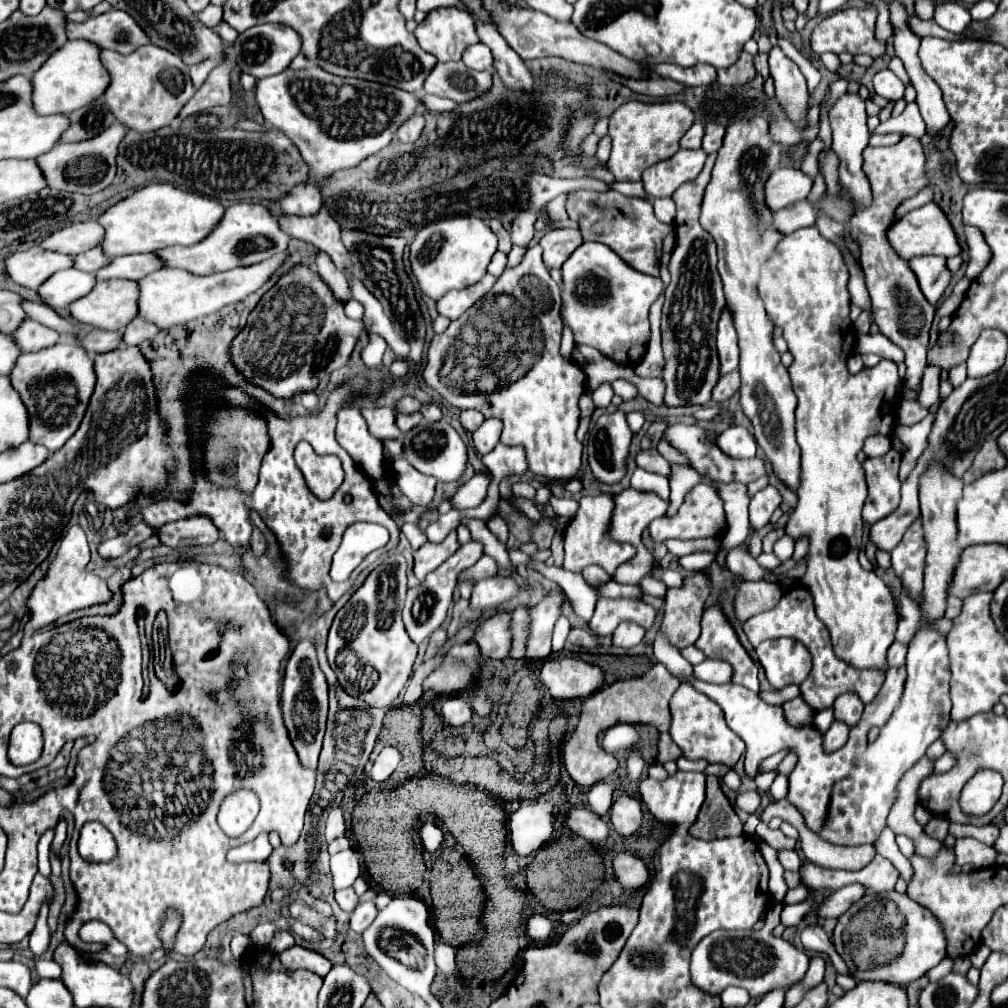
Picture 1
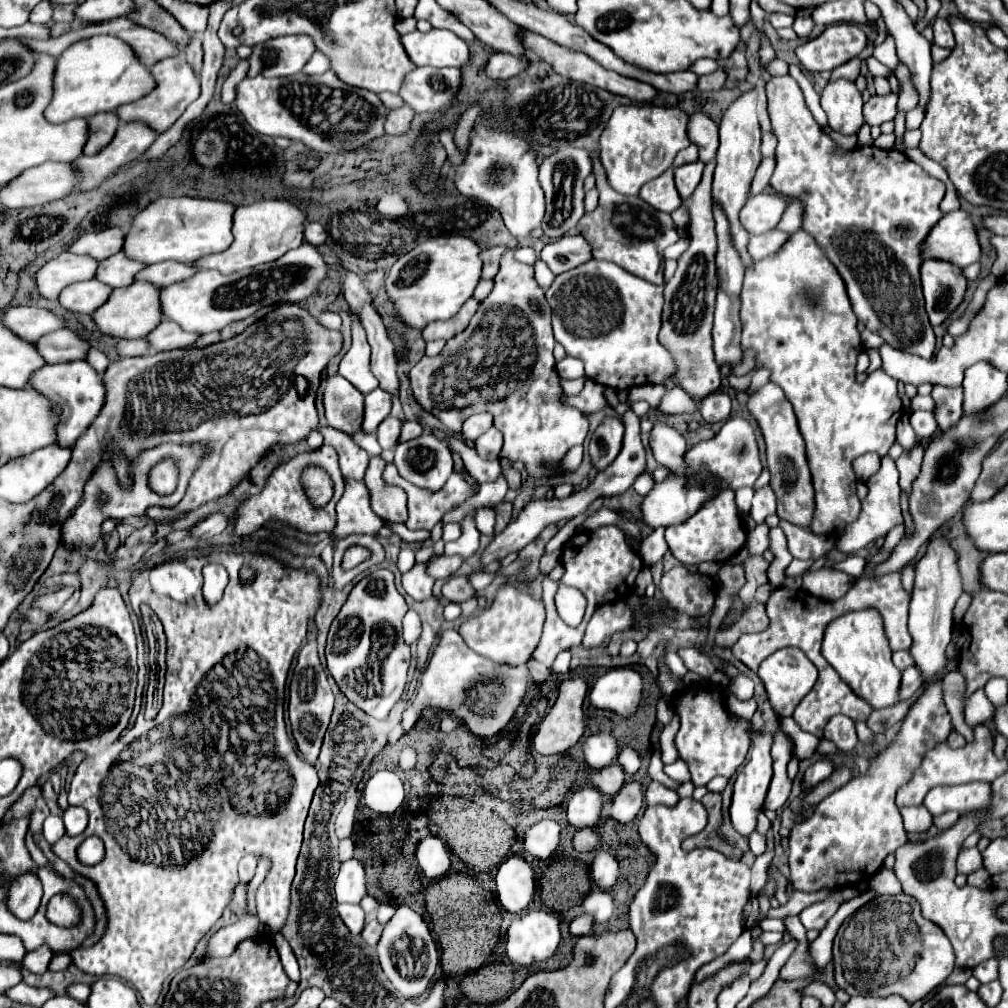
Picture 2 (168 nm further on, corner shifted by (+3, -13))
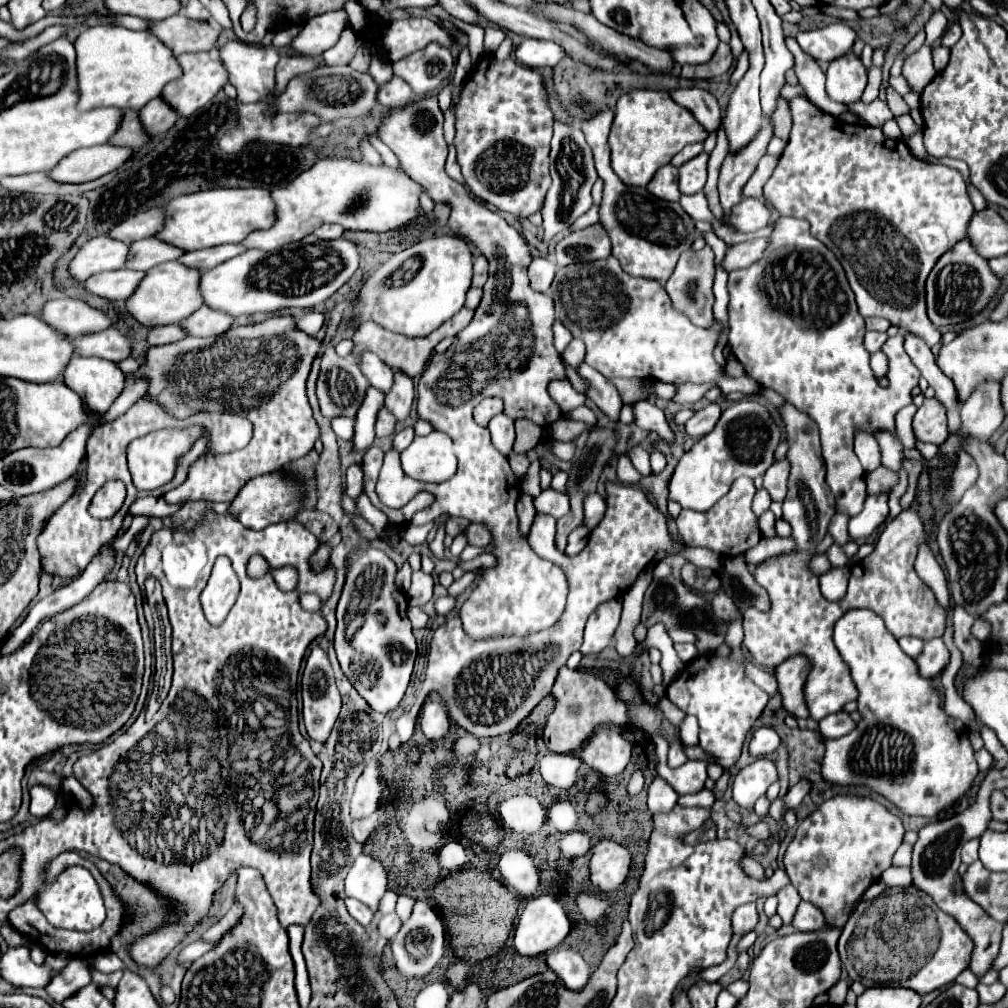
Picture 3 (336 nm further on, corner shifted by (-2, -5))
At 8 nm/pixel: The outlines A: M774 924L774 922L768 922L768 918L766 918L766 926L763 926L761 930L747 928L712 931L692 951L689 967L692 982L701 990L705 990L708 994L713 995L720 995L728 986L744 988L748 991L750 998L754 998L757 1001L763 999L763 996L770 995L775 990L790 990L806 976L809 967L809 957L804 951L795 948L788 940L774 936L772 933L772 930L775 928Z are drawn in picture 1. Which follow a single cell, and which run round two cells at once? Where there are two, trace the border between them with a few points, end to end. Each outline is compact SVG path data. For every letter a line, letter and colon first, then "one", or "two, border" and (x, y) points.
A: one

